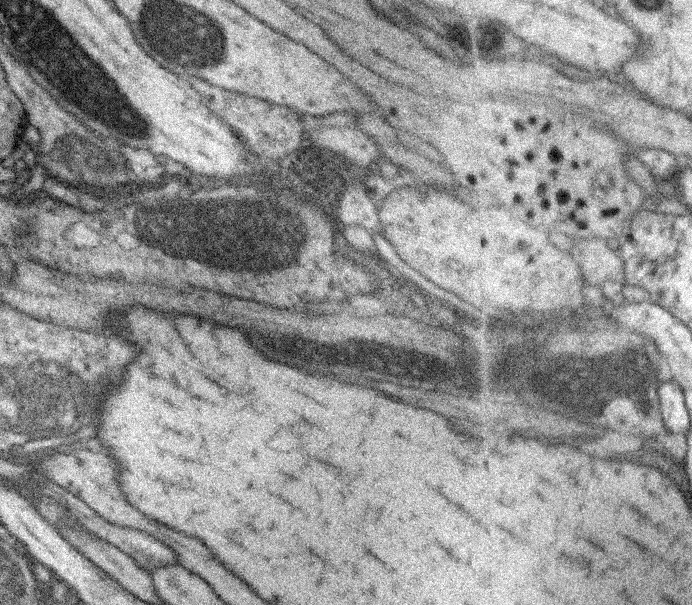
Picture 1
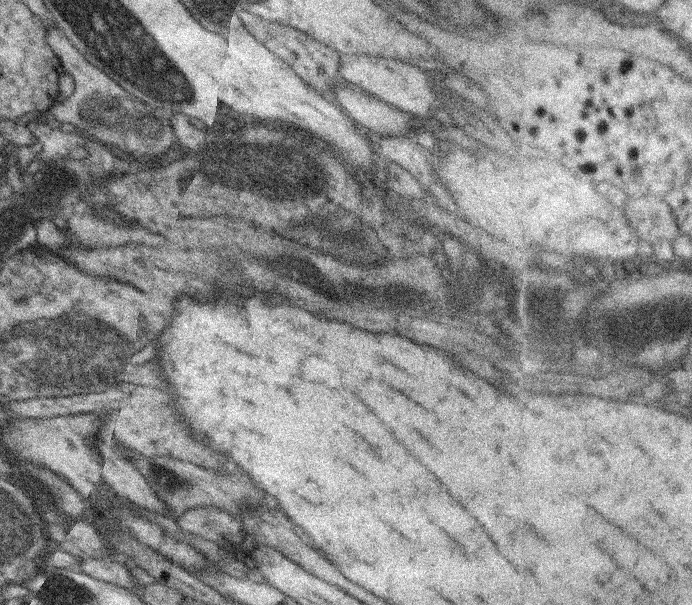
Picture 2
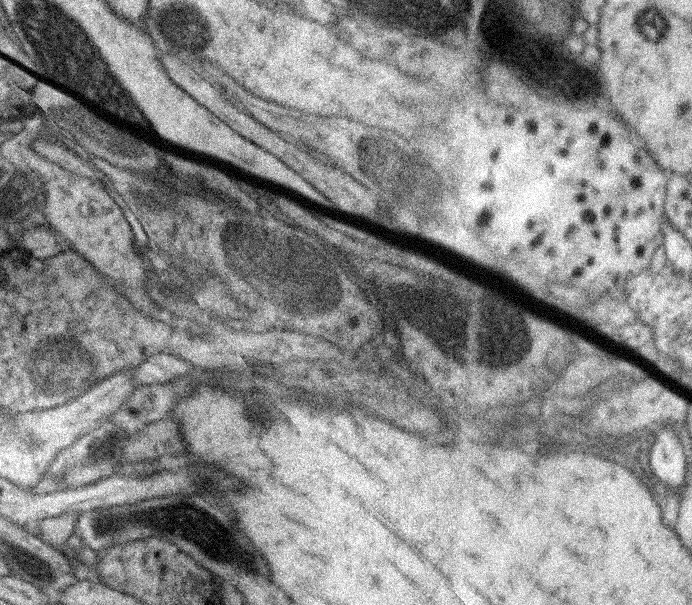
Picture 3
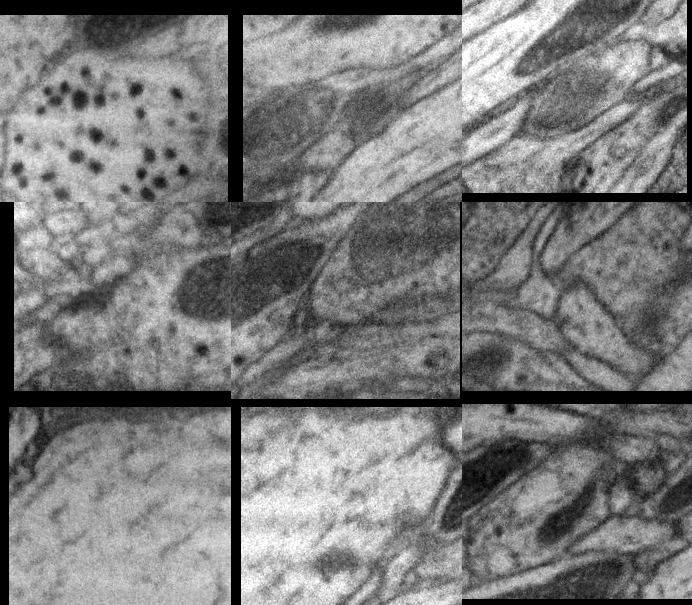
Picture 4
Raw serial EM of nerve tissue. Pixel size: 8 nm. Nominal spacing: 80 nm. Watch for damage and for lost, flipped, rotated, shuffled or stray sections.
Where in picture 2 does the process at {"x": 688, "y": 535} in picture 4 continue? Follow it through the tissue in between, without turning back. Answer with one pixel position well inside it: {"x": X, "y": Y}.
{"x": 111, "y": 570}

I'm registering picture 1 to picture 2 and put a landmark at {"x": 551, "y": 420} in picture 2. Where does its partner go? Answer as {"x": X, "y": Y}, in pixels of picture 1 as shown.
{"x": 517, "y": 478}

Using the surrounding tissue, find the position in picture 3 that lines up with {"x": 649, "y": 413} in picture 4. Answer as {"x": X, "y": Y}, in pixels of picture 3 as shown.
{"x": 48, "y": 470}

